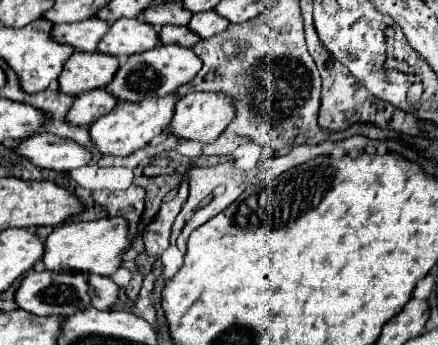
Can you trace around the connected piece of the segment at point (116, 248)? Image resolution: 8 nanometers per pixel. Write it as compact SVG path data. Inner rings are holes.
M123 217L73 221L73 223L59 225L49 233L41 263L45 265L45 269L51 269L51 271L73 269L73 271L95 273L95 275L111 275L121 265L121 259L117 255L127 247L129 247L127 221Z

